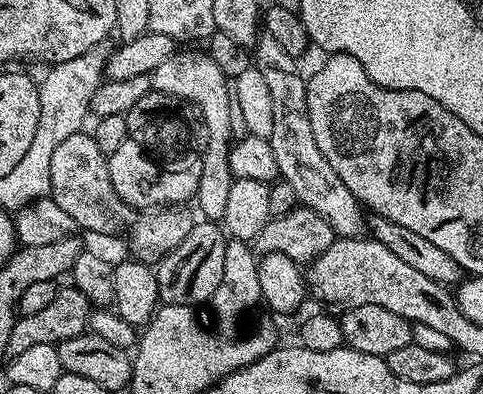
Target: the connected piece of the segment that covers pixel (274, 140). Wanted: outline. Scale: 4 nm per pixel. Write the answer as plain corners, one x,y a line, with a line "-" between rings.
268,34
257,37
251,49
253,67
263,74
272,99
272,129
268,138
271,150
275,150
275,162
280,179
287,181
295,190
295,198
302,208
315,210
331,226
331,230
341,238
360,236
366,231
367,216
355,194
343,186
343,178
335,174
331,162
323,158
315,134
311,134
311,118
307,114
307,80
301,77
298,57
287,54
275,38

